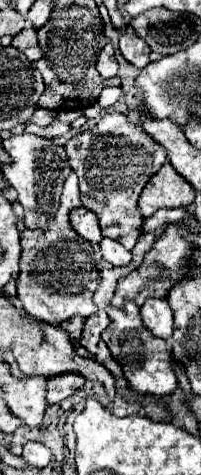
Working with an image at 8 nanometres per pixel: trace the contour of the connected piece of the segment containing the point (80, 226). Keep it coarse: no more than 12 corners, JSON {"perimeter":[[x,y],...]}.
{"perimeter":[[85,207],[73,209],[71,227],[89,243],[103,239],[97,217]]}

